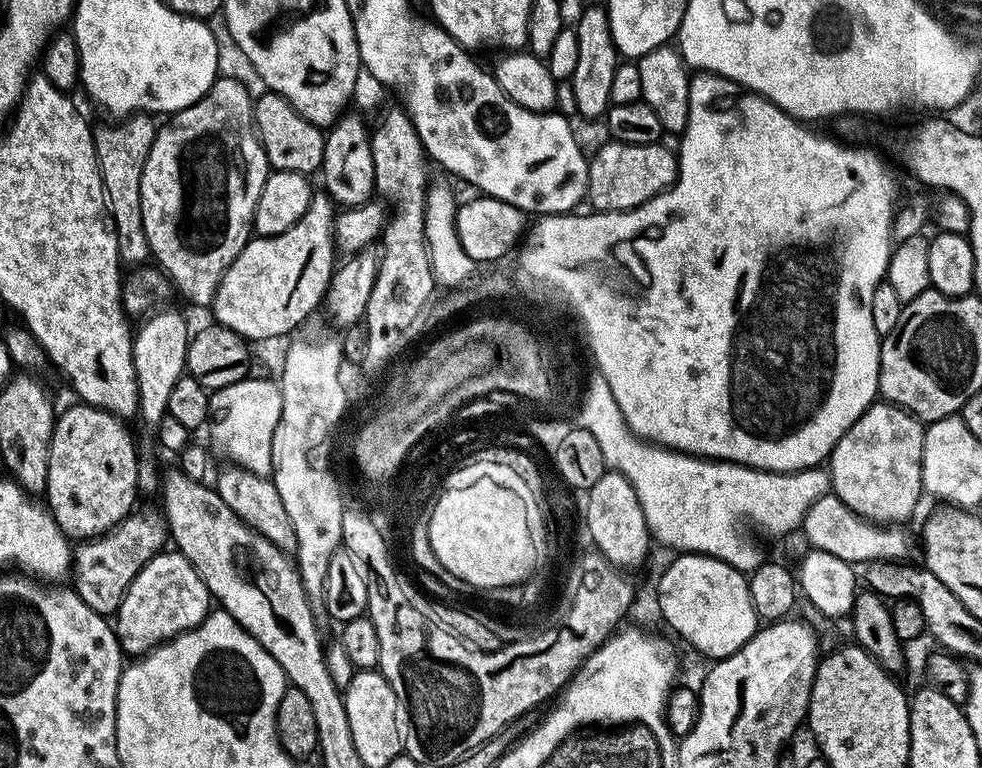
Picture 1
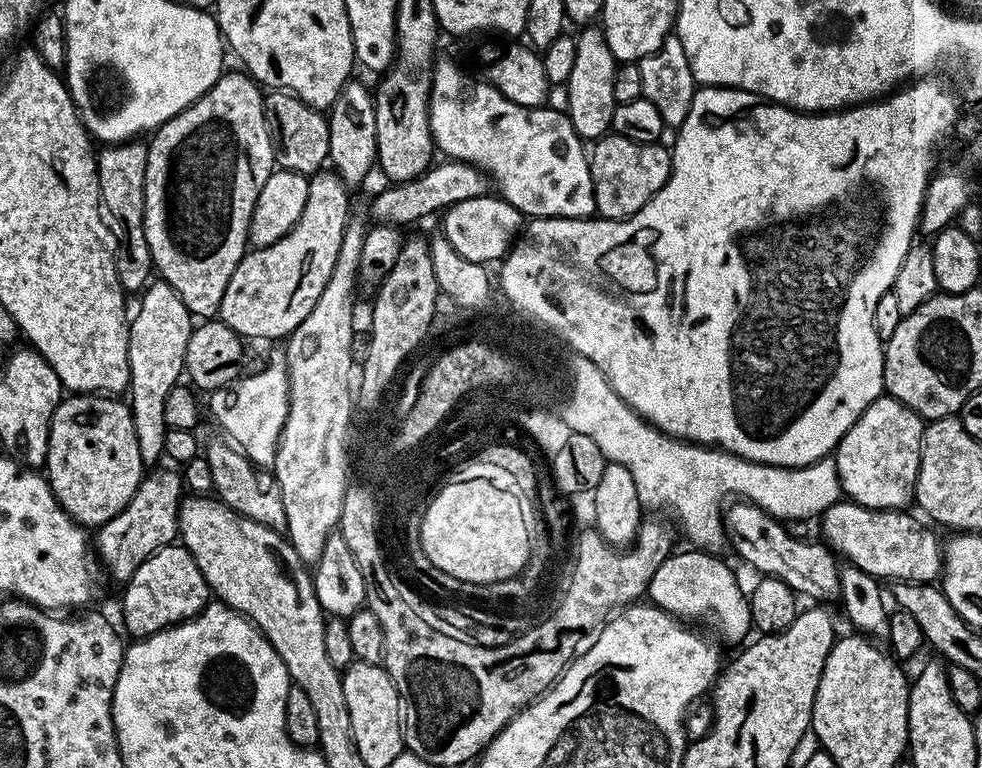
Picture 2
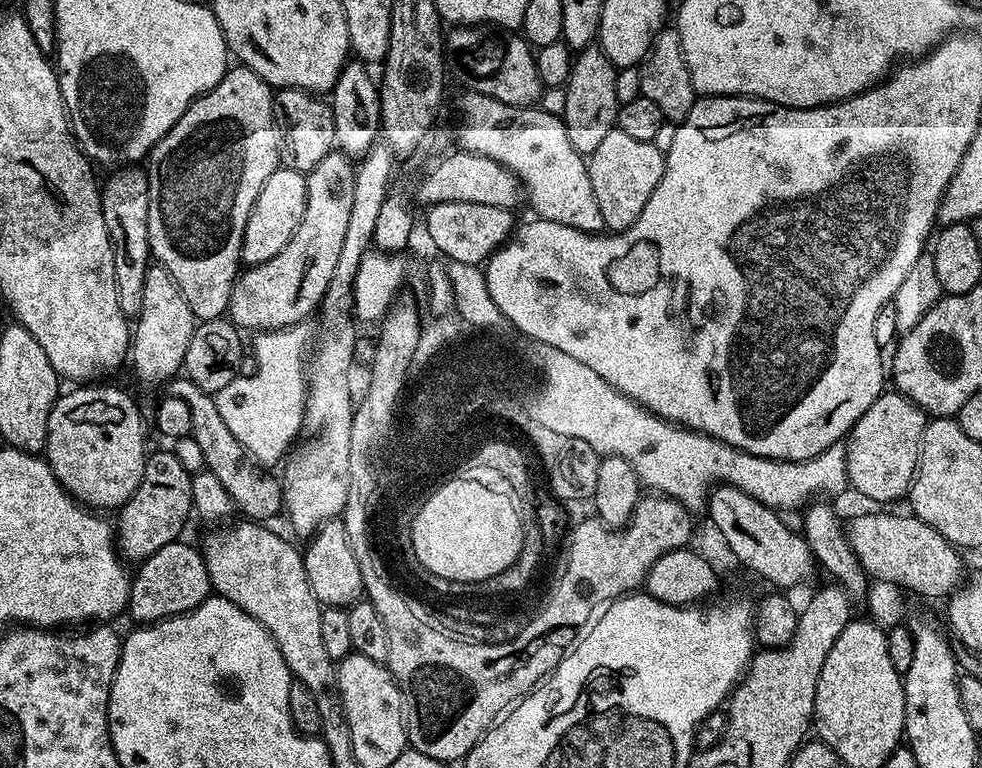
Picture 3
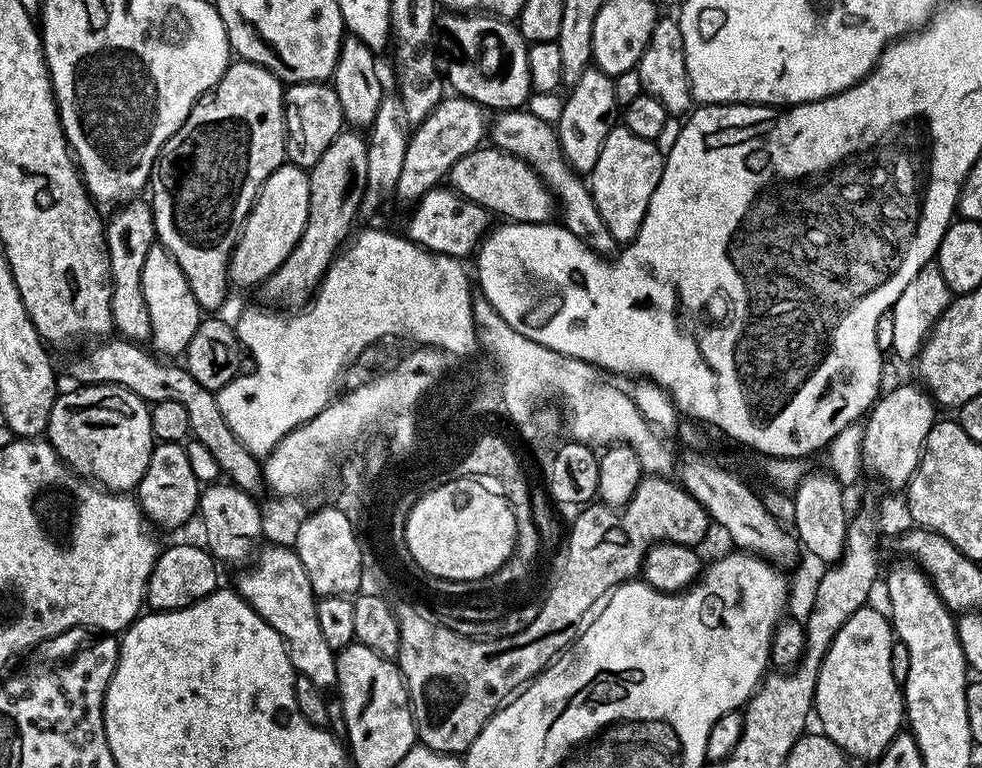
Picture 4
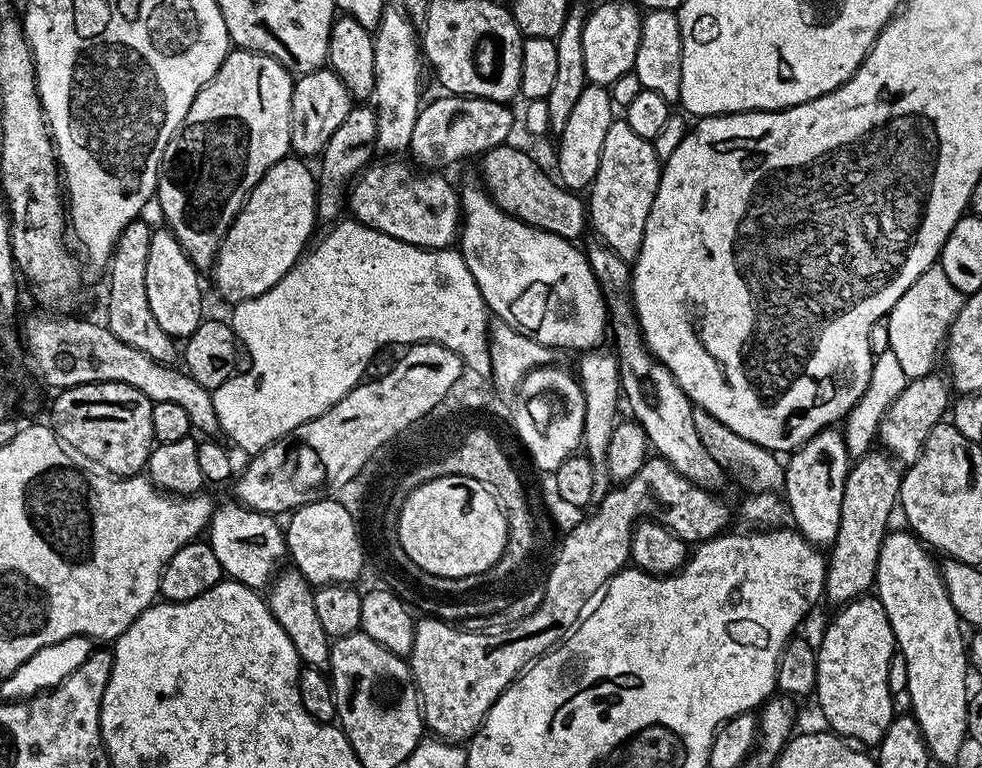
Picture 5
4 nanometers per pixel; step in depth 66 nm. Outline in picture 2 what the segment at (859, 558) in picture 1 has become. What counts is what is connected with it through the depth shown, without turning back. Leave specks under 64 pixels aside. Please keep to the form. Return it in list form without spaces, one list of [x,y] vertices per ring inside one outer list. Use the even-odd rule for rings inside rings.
[[[847,498],[840,499],[819,517],[823,543],[831,548],[837,557],[858,566],[866,574],[881,582],[907,582],[910,584],[931,584],[942,572],[942,540],[936,537],[923,519],[915,520],[908,510],[877,510],[861,504],[854,504]]]

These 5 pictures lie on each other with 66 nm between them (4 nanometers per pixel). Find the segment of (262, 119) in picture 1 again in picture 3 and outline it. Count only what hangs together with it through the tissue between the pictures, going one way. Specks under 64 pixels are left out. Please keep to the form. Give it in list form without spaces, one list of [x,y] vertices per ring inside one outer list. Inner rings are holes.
[[[282,88],[274,96],[274,116],[279,124],[280,164],[302,173],[309,173],[322,158],[333,151],[334,114],[332,105],[327,99],[302,88]]]

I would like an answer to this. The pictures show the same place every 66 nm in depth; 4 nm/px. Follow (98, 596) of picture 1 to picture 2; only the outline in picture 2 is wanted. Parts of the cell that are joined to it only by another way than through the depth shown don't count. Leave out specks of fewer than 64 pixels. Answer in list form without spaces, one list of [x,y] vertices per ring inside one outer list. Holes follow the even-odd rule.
[[[151,469],[139,484],[132,500],[116,517],[99,527],[94,550],[101,565],[109,568],[118,584],[125,584],[138,566],[158,549],[168,547],[179,535],[179,507],[184,496],[179,471]]]

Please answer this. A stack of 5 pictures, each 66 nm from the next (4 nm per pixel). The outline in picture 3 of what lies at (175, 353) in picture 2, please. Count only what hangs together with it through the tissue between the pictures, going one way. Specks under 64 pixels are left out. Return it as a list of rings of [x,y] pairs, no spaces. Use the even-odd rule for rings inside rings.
[[[159,264],[149,265],[145,269],[144,282],[138,297],[139,312],[140,318],[137,326],[135,323],[130,342],[130,364],[132,360],[134,372],[142,383],[148,386],[156,386],[160,383],[160,385],[163,385],[183,369],[186,349],[190,344],[190,338],[193,337],[193,331],[196,329],[198,322],[190,310],[189,303],[181,294],[176,280]]]

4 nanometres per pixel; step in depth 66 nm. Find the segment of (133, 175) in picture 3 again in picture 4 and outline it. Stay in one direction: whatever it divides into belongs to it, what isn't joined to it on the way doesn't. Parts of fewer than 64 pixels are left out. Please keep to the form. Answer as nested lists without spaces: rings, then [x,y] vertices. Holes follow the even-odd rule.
[[[137,198],[115,209],[112,217],[107,217],[104,230],[104,242],[108,246],[108,270],[112,277],[112,327],[123,339],[133,342],[144,342],[151,337],[150,314],[142,292],[142,266],[146,261],[147,251],[157,243],[156,227],[151,203],[147,199]]]

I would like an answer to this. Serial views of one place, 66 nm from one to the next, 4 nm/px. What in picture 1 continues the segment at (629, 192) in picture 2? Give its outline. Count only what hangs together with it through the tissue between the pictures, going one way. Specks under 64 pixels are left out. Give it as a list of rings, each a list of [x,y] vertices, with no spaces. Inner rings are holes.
[[[617,140],[607,142],[596,153],[591,153],[588,161],[588,195],[587,203],[597,212],[625,212],[631,208],[637,208],[645,204],[650,198],[654,198],[659,192],[665,192],[671,188],[676,180],[678,167],[677,153],[664,150],[660,144],[650,146],[630,146]]]

